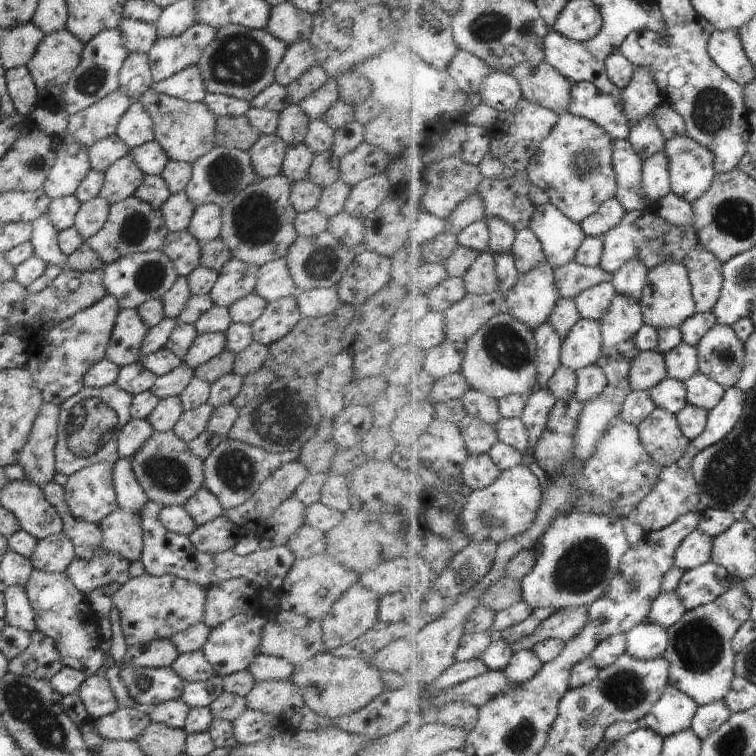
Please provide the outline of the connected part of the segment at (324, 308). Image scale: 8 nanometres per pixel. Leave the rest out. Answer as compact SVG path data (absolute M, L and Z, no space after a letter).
M320 287L301 291L297 300L302 316L312 318L328 316L342 304L335 288Z

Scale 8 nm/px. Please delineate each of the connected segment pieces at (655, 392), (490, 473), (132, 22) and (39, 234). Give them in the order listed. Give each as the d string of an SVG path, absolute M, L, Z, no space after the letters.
M668 377L661 385L649 390L658 407L678 414L689 405L689 388L684 381Z
M490 453L470 455L465 472L464 485L471 492L492 486L503 475L503 470L494 462Z
M122 18L118 30L128 54L147 54L157 38L155 25L132 18Z
M48 212L31 222L31 224L33 227L30 244L32 244L34 256L40 258L42 262L46 262L47 267L57 265L66 268L68 257L58 246L57 236L59 231L50 222Z

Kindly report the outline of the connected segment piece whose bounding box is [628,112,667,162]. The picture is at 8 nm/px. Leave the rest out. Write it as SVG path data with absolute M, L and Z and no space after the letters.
M656 112L648 114L638 126L631 128L631 134L628 138L638 154L642 155L644 162L648 158L660 154L667 146L666 135L662 132L661 126L658 126L656 116Z

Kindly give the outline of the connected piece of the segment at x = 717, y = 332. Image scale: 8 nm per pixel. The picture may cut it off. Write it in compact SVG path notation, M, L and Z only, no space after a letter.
M718 323L698 346L701 371L728 390L741 380L748 354L733 326Z

